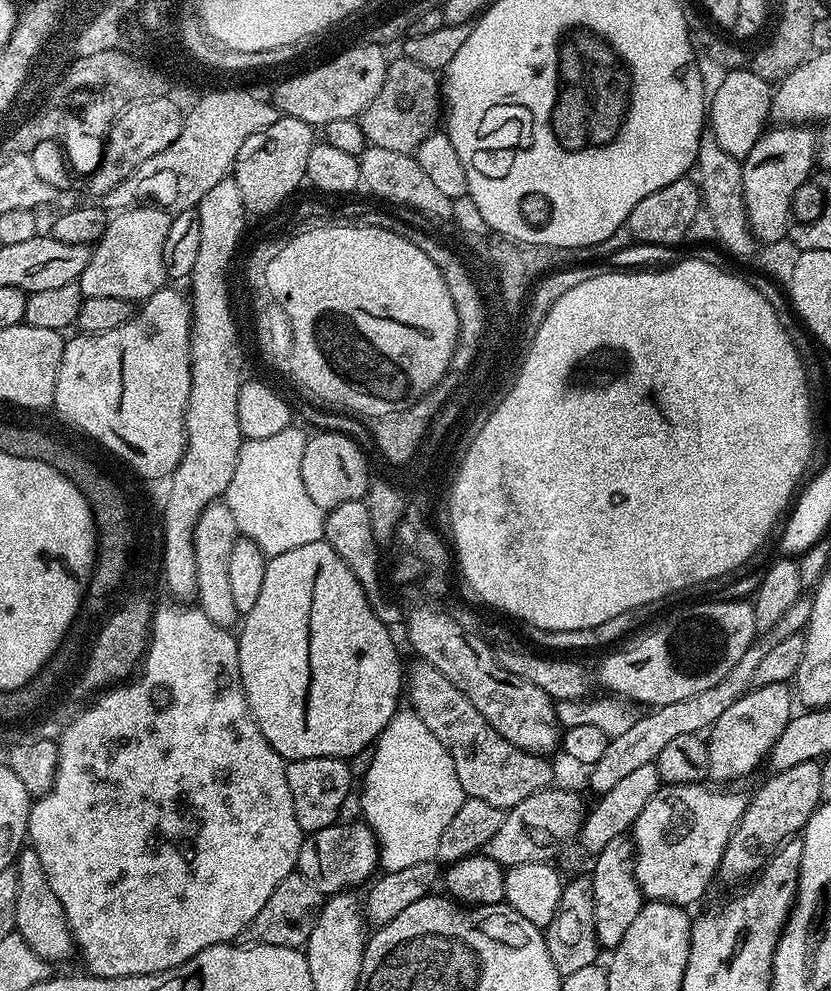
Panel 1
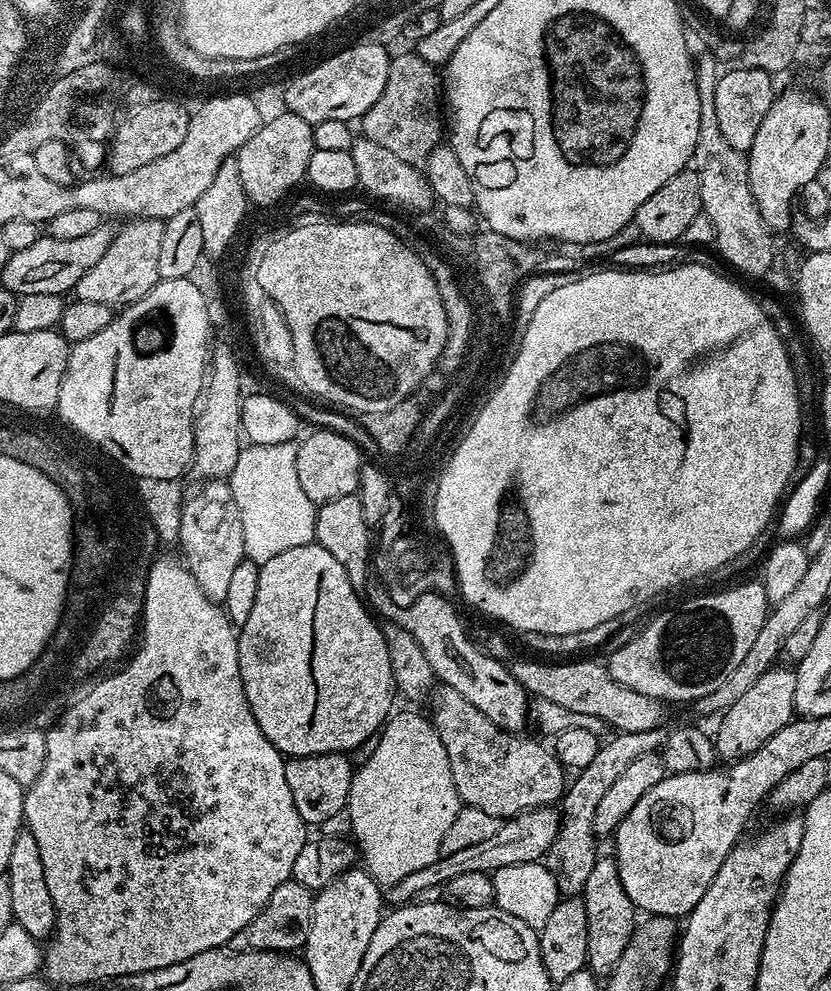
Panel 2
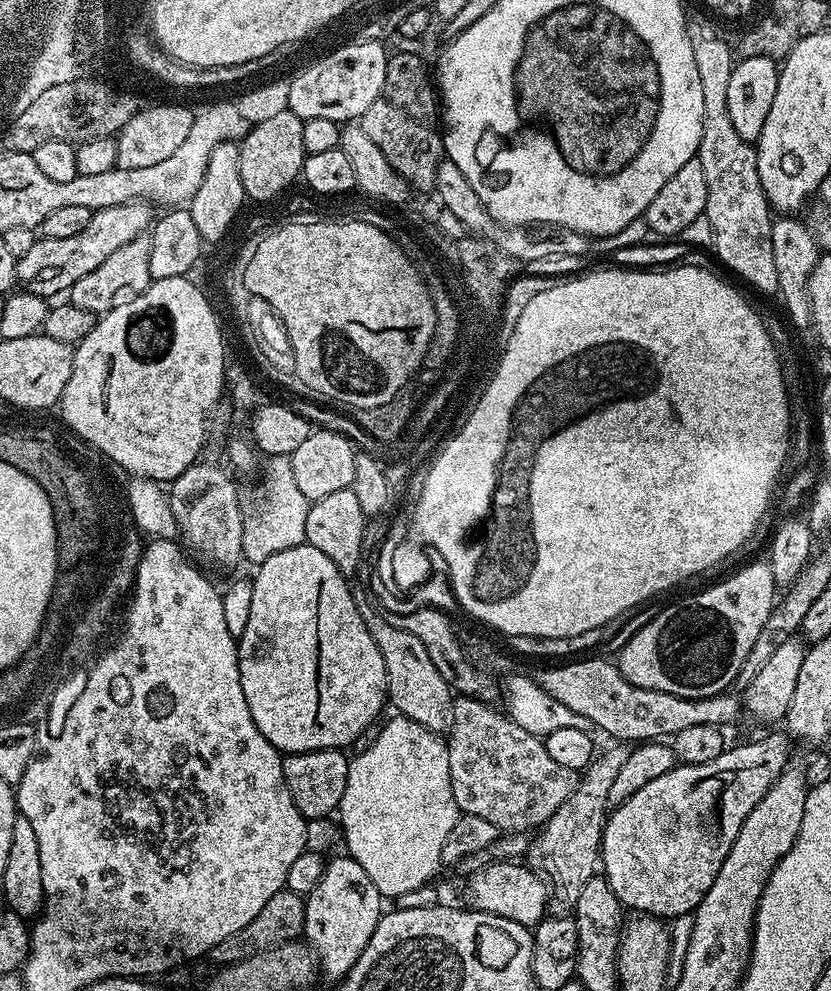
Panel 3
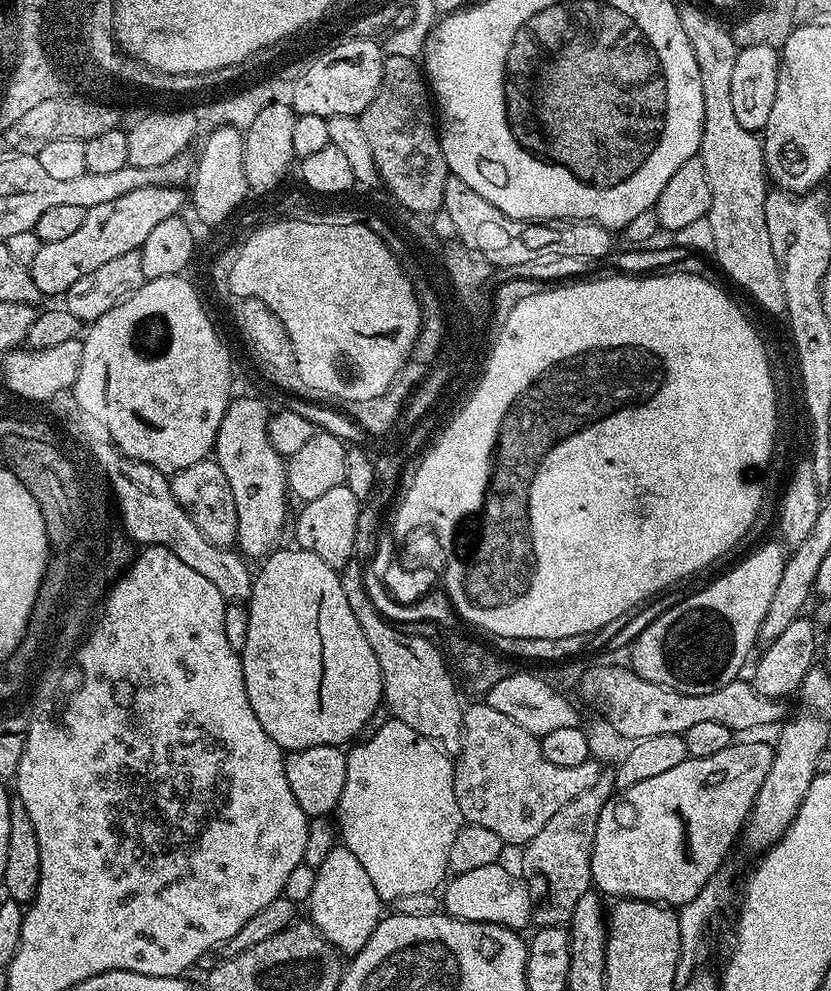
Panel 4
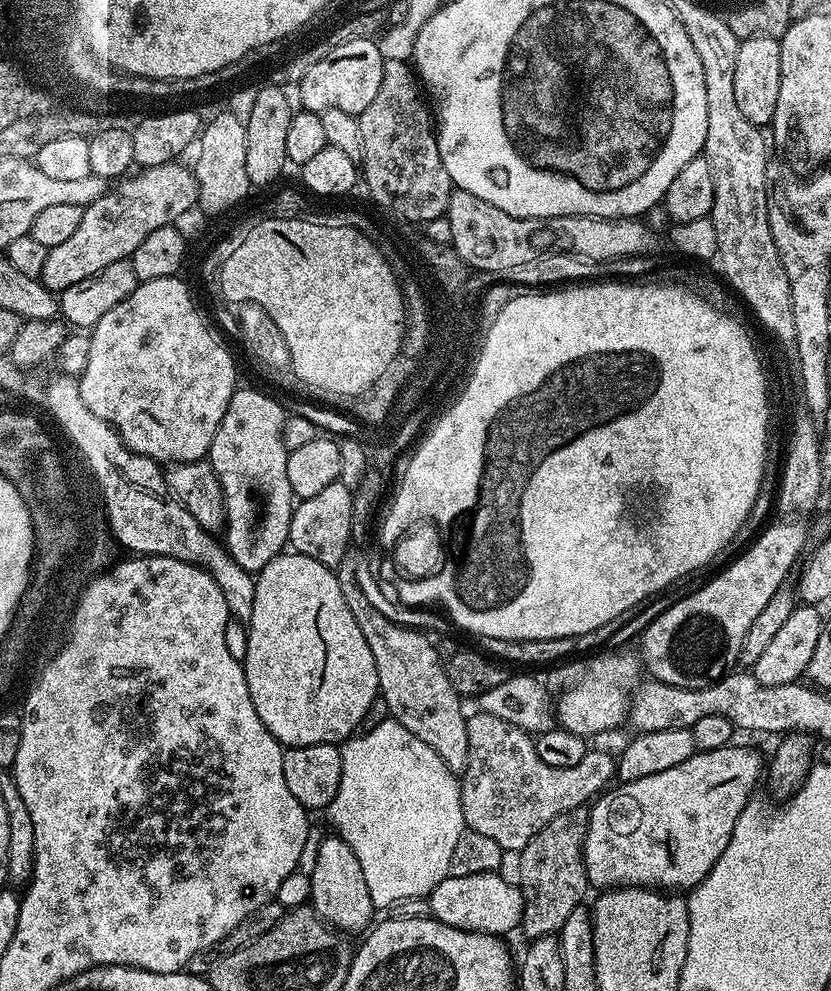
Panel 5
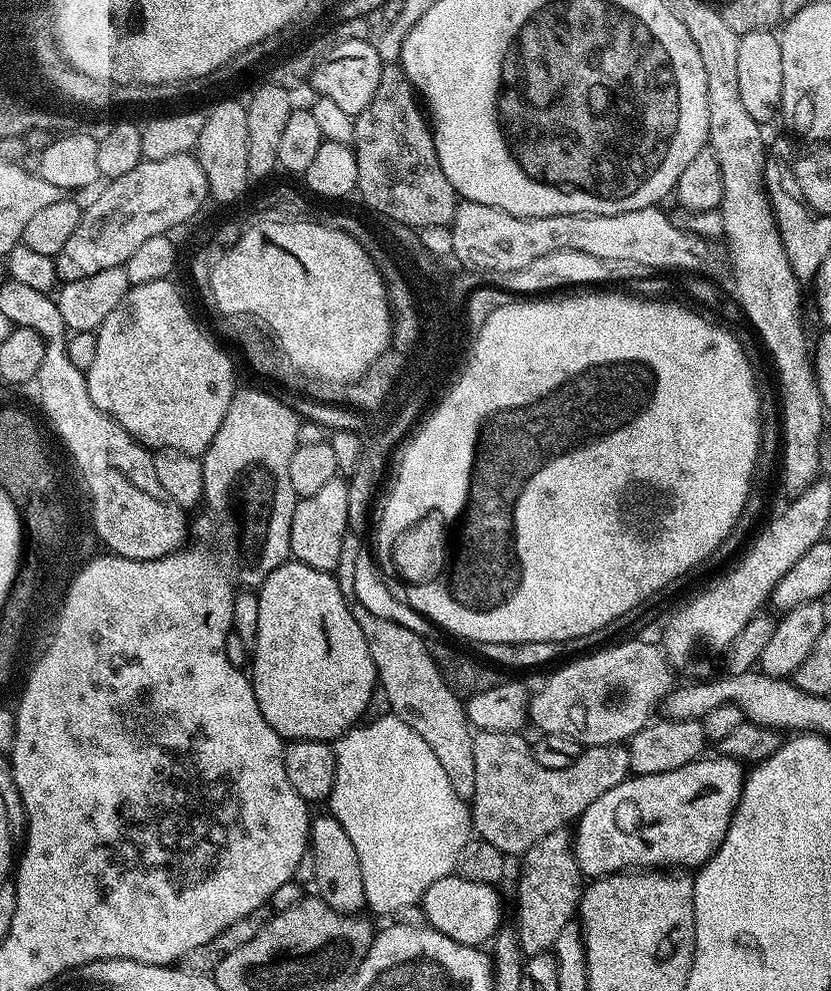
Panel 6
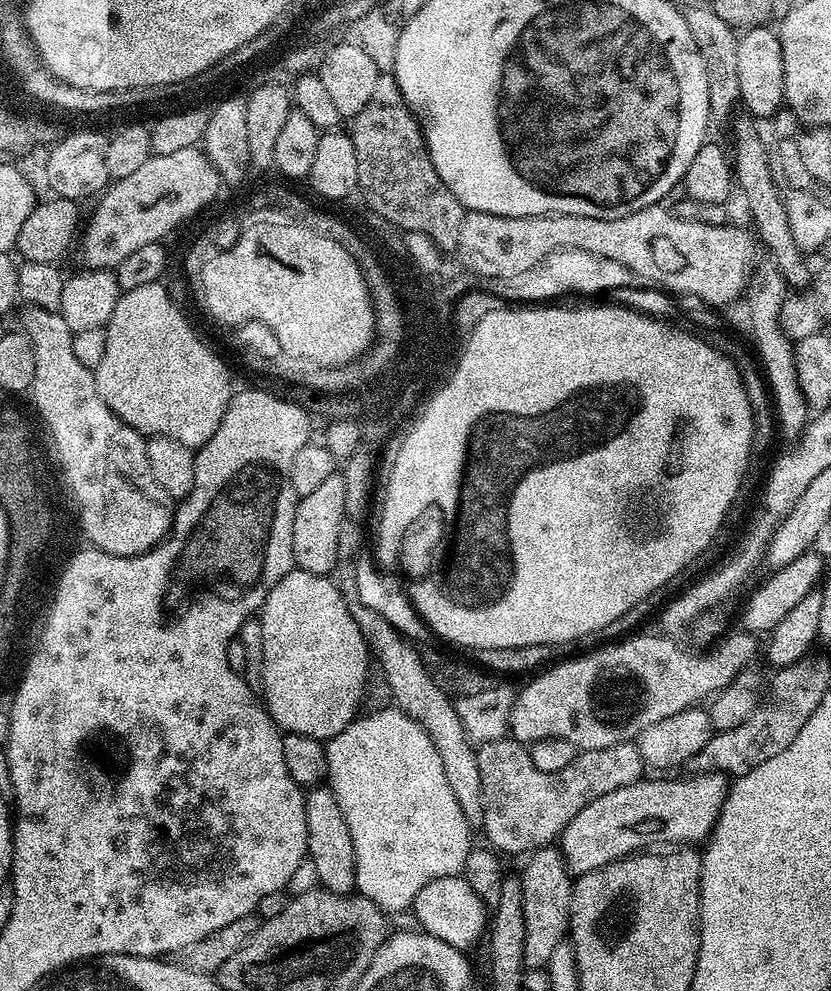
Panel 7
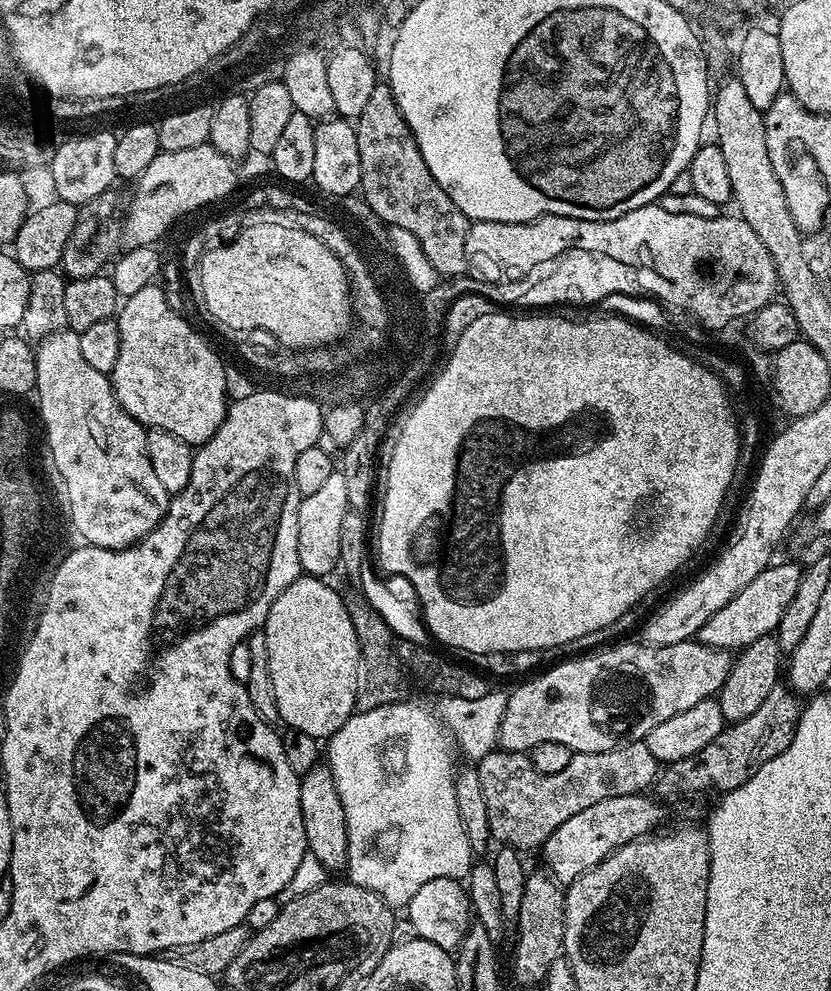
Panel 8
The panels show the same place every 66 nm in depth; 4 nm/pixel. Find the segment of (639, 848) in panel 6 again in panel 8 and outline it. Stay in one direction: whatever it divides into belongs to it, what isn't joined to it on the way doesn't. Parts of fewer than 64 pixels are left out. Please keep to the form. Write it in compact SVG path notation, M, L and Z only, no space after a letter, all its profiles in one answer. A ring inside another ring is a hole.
M640 794L608 798L574 814L574 818L567 822L562 822L562 826L558 826L558 830L554 830L554 834L550 834L542 846L544 864L549 868L547 871L551 879L561 886L570 885L582 873L598 866L598 862L605 860L615 848L647 835L651 829L648 827L655 822L656 816L648 809L644 798Z

